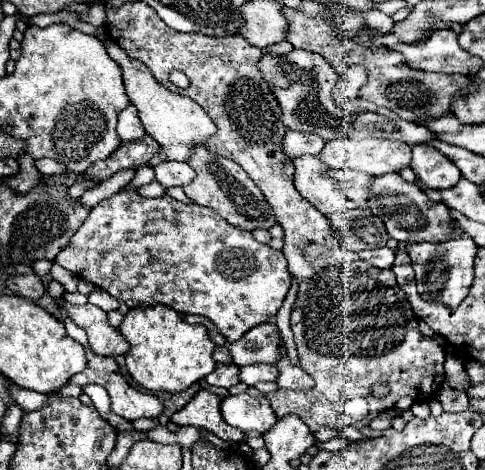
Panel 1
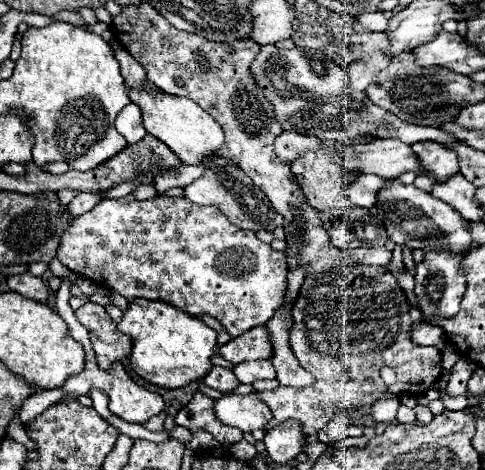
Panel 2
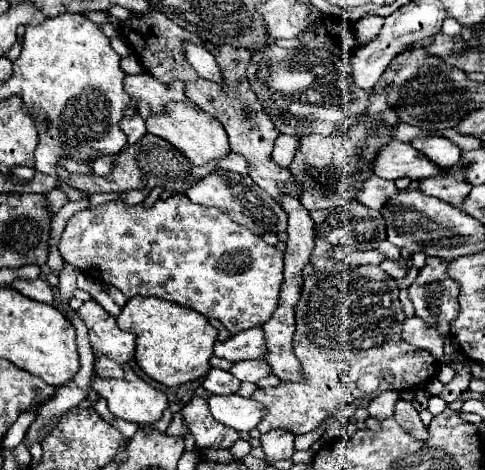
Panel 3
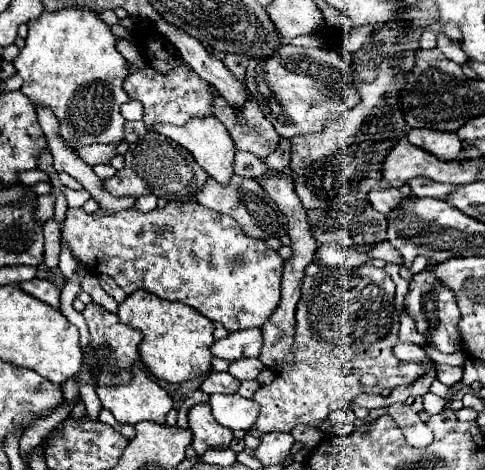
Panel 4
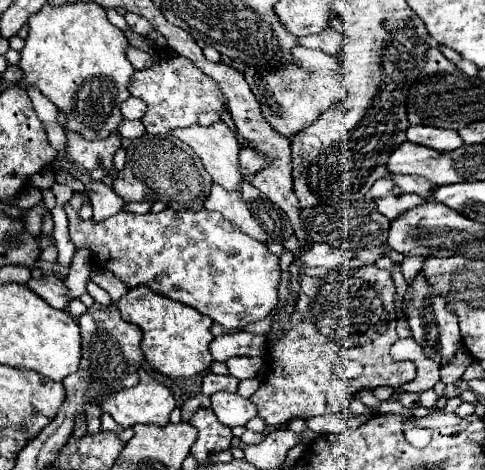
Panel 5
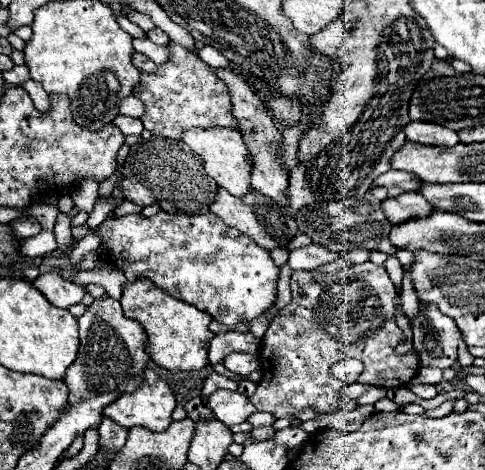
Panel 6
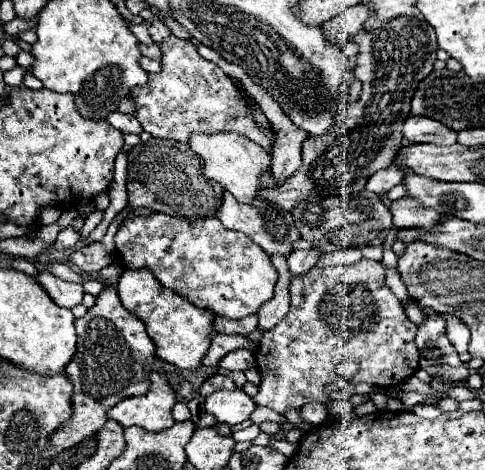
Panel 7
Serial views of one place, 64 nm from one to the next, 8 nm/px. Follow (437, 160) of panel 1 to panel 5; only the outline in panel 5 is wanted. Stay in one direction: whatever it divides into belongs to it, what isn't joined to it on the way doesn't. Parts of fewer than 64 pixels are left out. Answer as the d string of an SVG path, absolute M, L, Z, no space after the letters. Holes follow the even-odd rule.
M410 126L408 132L408 142L428 146L436 152L452 152L460 148L464 142L460 140L458 132L448 132L444 128L428 128L428 126Z

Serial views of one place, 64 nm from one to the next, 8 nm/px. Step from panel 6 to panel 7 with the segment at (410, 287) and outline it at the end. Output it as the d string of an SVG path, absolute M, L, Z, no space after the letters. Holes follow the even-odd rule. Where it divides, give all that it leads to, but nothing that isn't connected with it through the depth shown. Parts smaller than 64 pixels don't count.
M410 298L410 304L404 306L404 312L406 312L406 316L408 316L414 324L422 324L422 320L424 320L424 312L422 312L422 308L418 306L418 302L416 302L414 298Z

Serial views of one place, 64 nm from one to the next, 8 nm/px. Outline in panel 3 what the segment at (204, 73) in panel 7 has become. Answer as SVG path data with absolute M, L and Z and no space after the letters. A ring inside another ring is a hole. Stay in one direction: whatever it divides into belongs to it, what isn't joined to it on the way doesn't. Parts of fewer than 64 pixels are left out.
M142 72L138 76L126 76L124 90L132 98L136 98L138 112L142 118L150 116L152 112L160 112L160 108L164 108L164 104L168 104L172 100L192 104L184 96L184 86L180 82L174 82L172 86L164 86L154 76L148 76L148 72Z

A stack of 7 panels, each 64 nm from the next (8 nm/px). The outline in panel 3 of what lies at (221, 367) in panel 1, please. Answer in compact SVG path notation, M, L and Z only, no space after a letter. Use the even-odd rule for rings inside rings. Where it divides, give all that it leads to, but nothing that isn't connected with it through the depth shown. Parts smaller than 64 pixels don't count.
M212 368L208 372L208 376L204 378L202 386L206 390L210 390L212 394L234 394L240 386L240 380L236 380L230 372L220 370L220 368Z

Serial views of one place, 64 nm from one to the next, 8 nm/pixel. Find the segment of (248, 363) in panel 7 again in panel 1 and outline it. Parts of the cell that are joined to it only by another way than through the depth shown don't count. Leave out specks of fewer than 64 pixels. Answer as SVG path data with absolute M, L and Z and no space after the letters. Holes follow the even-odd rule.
M252 364L240 368L240 380L248 386L254 386L258 382L274 382L278 378L278 368L274 364Z

